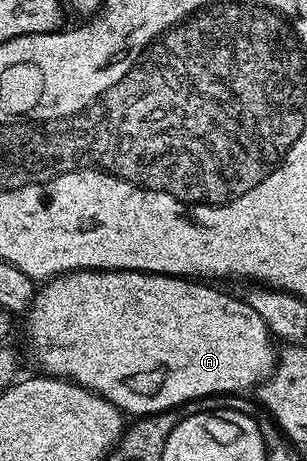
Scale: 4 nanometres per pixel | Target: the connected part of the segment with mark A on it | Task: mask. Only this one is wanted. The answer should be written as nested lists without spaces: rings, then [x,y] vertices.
[[[66,271],[63,275],[56,276],[55,279],[47,280],[37,290],[36,295],[32,298],[32,306],[28,308],[26,312],[26,318],[28,318],[28,343],[32,346],[32,355],[41,363],[43,374],[50,375],[58,379],[71,379],[73,383],[82,385],[86,389],[90,389],[95,395],[101,395],[103,399],[108,399],[115,407],[123,411],[125,416],[128,417],[141,417],[158,414],[160,412],[169,411],[174,407],[182,405],[184,402],[194,401],[196,398],[205,398],[208,395],[227,395],[229,393],[244,393],[249,389],[255,388],[257,385],[265,382],[272,374],[272,368],[276,366],[278,362],[278,351],[277,348],[272,348],[274,343],[273,336],[270,334],[267,325],[264,323],[262,317],[258,315],[243,298],[235,299],[232,295],[227,295],[224,291],[219,291],[216,286],[209,285],[204,281],[197,281],[191,277],[181,277],[179,275],[155,275],[149,271]]]

